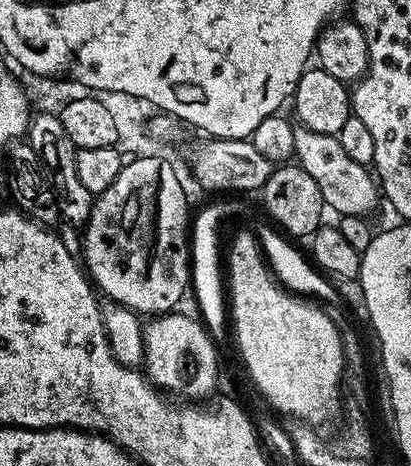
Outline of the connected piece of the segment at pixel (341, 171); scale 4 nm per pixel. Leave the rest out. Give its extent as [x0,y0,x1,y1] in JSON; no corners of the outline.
[293,124,380,215]

